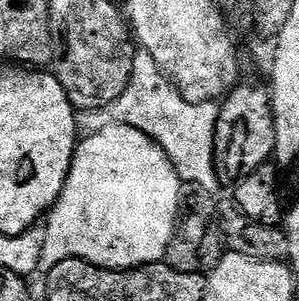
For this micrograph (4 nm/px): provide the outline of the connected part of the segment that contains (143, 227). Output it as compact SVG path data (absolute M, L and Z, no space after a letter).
M112 123L99 133L84 136L78 142L69 176L57 198L57 204L44 220L45 240L37 271L47 273L52 267L59 265L59 261L68 259L82 259L116 271L162 262L173 230L177 228L181 184L167 153L163 153L161 146L139 129Z

